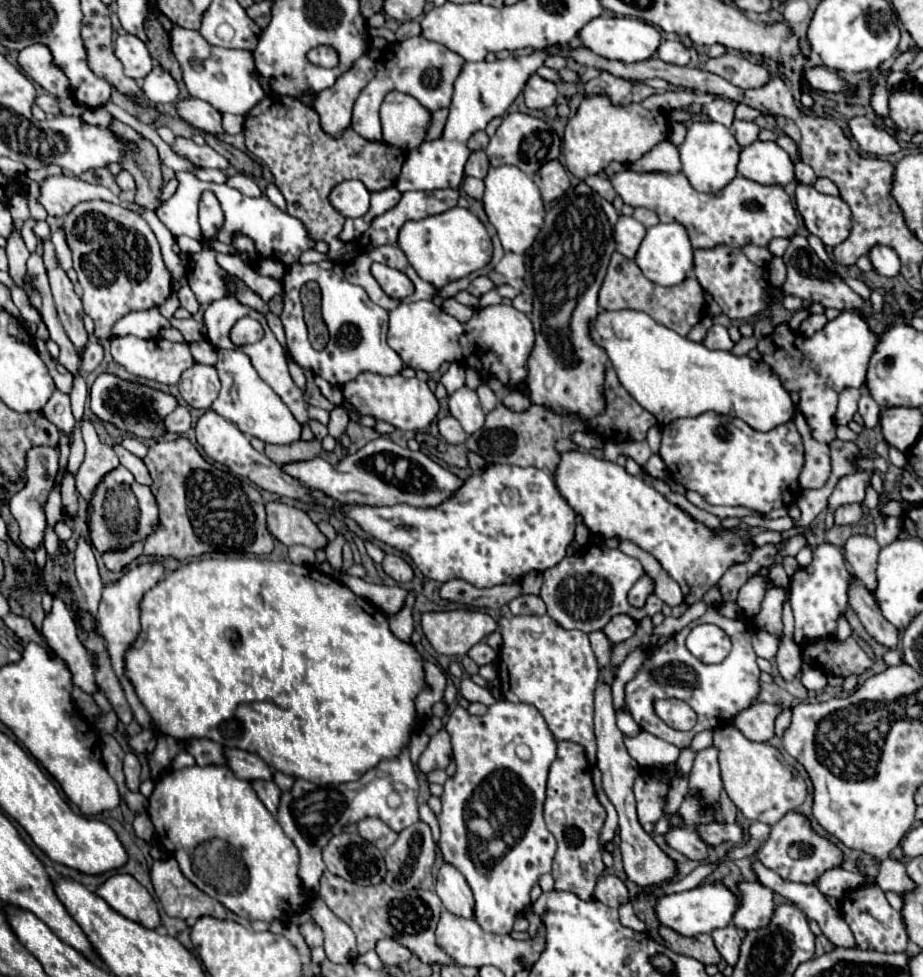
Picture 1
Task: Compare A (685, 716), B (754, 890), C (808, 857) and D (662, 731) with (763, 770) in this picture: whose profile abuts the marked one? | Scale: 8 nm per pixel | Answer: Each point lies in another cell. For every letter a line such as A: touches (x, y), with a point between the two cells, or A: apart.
A: apart
B: apart
C: touches (784, 815)
D: touches (722, 726)

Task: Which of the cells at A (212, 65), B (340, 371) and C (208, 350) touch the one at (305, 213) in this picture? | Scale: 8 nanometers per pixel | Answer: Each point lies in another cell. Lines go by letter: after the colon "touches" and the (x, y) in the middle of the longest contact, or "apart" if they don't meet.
A: touches (255, 104)
B: touches (333, 262)
C: apart

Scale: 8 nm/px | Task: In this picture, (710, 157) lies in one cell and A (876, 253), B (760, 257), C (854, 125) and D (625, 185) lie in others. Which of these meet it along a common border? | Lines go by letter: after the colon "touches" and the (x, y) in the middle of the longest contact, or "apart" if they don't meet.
A: apart
B: apart
C: apart
D: touches (702, 191)

